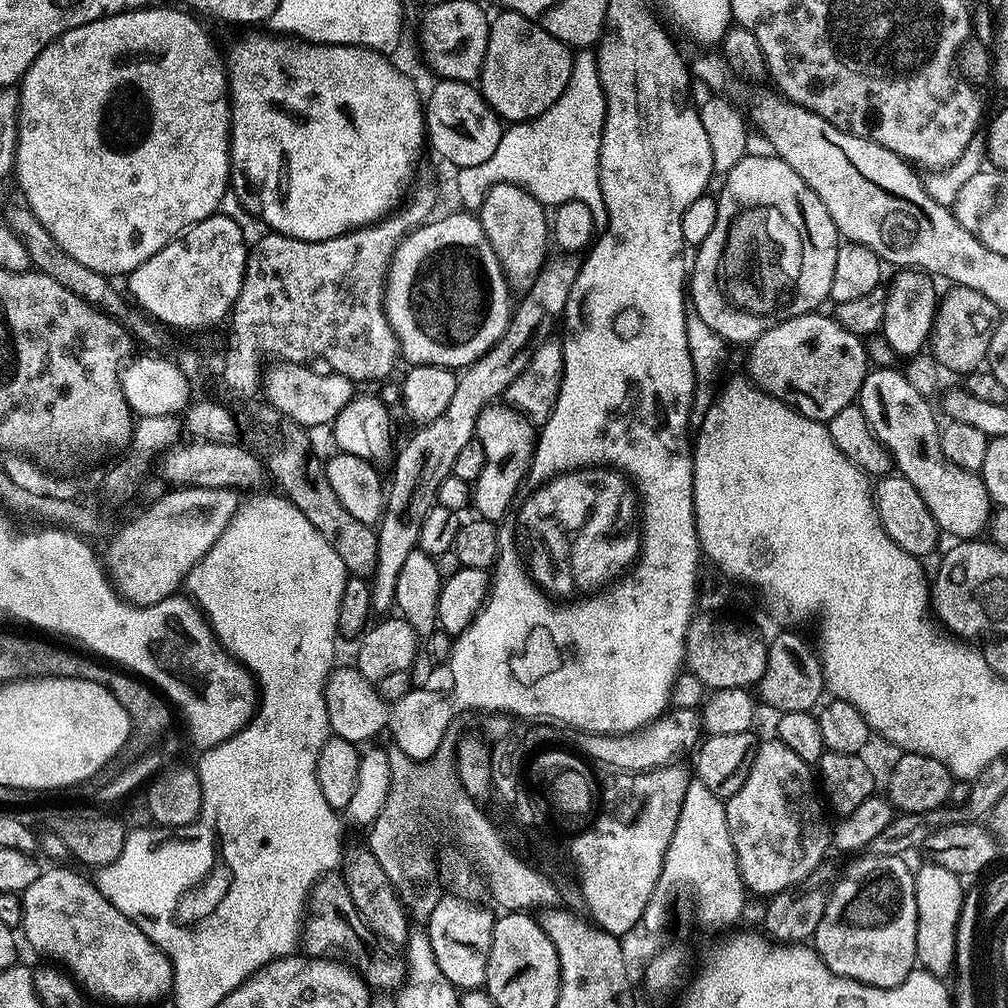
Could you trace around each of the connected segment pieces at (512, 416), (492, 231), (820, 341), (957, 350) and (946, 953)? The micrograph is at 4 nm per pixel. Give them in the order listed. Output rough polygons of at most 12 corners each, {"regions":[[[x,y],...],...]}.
{"regions":[[[504,402],[476,423],[487,463],[474,508],[500,522],[528,467],[538,432]],[[496,183],[478,219],[509,289],[528,293],[549,255],[545,205]],[[831,315],[761,331],[747,375],[827,422],[859,397],[870,361]],[[959,286],[939,297],[930,356],[972,372],[988,359],[999,308]],[[937,864],[916,868],[916,963],[948,978],[966,893]]]}

